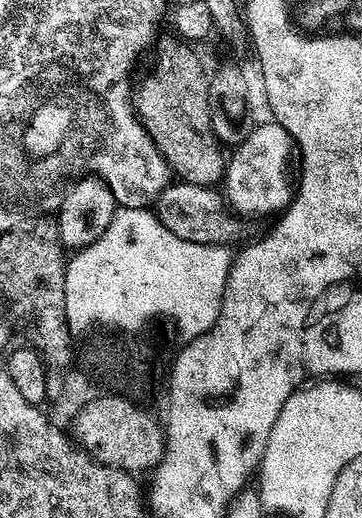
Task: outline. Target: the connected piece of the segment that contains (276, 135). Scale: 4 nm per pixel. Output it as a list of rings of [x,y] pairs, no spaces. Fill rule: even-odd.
[[[266,120],[259,127],[248,129],[247,138],[230,151],[221,179],[221,190],[228,207],[240,219],[278,215],[287,209],[293,197],[293,178],[283,174],[287,161],[293,158],[293,143],[289,132],[274,120]]]

